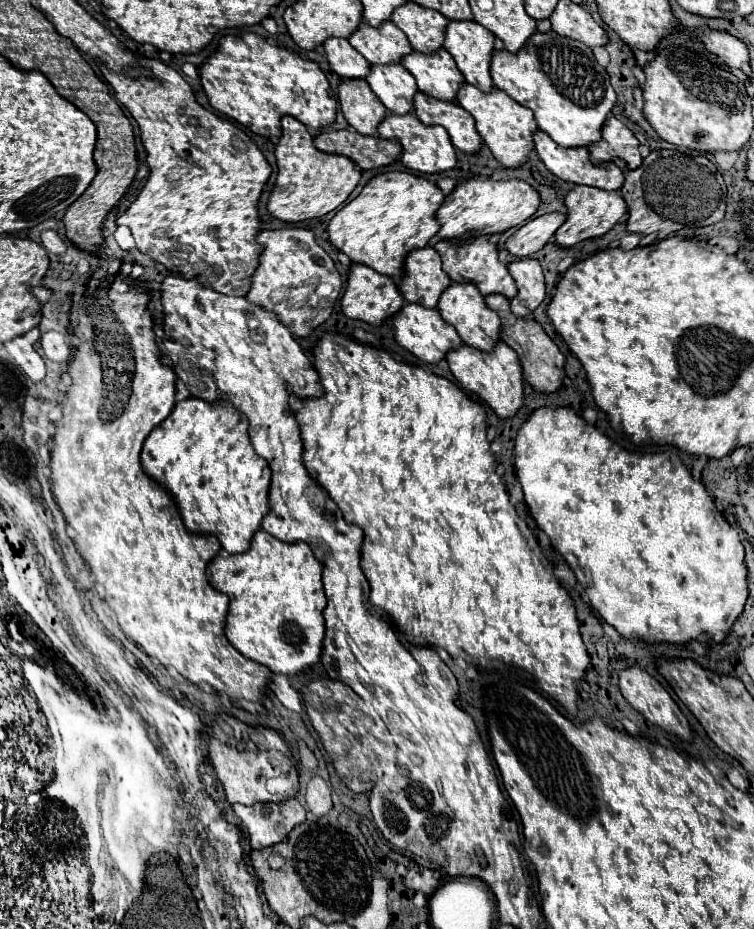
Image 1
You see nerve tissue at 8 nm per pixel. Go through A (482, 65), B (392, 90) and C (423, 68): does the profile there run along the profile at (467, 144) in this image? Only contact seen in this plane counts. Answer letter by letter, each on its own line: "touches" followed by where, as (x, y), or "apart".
A: apart
B: touches (413, 101)
C: touches (436, 98)

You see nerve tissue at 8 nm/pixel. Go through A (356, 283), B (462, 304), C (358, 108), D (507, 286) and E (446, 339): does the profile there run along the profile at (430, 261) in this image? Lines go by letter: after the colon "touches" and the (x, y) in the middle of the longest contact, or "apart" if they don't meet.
A: touches (400, 292)
B: touches (441, 294)
C: apart
D: touches (441, 262)
E: touches (420, 304)

